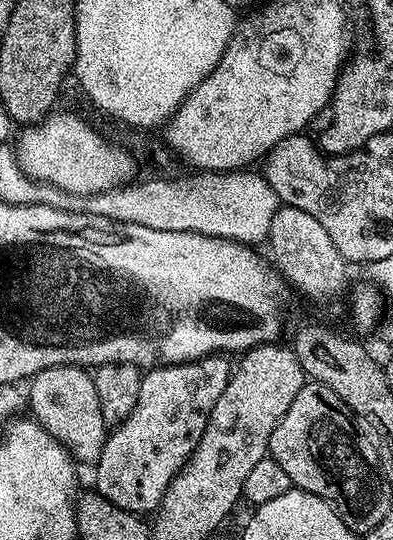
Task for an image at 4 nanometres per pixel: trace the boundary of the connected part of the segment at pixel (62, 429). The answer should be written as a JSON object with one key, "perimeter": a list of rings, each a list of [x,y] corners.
{"perimeter":[[[56,365],[37,373],[28,385],[25,397],[33,419],[61,442],[80,464],[96,464],[108,437],[109,426],[100,410],[92,374],[82,366]]]}

